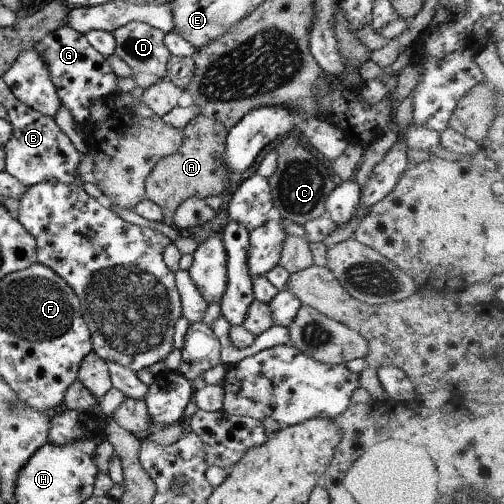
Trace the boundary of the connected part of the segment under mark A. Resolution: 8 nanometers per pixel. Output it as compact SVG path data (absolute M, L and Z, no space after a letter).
M204 115L195 116L186 128L180 148L175 153L161 158L145 180L145 198L158 204L163 214L173 215L186 199L228 194L235 188L236 180L225 165L223 154L226 148L228 129L216 120Z

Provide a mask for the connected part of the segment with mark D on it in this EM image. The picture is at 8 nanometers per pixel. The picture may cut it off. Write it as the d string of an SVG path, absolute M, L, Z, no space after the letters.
M130 21L128 24L117 28L113 35L116 43L115 53L132 68L134 72L133 78L137 81L137 86L147 89L156 80L166 77L168 73L166 64L168 64L171 52L164 44L165 32L147 25L145 22Z

